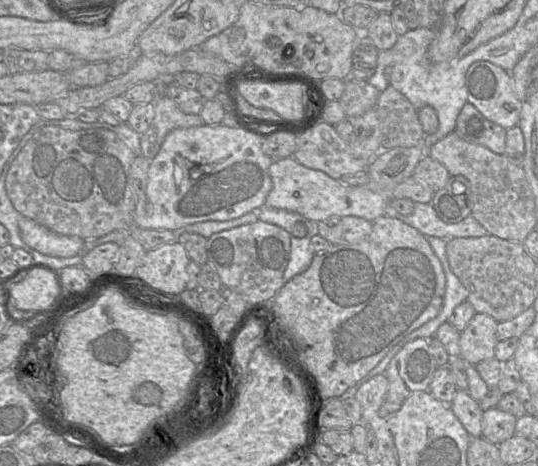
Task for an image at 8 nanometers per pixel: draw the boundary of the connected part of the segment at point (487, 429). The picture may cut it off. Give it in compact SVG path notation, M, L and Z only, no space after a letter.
M492 407L483 412L481 419L482 437L499 445L514 435L517 418L511 413Z

